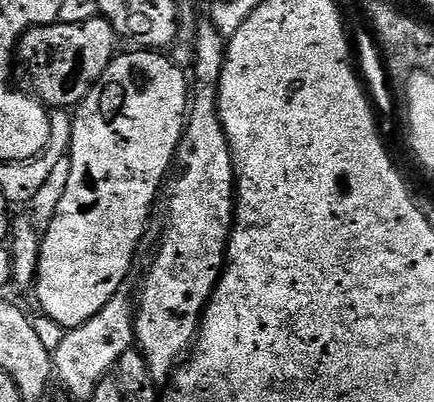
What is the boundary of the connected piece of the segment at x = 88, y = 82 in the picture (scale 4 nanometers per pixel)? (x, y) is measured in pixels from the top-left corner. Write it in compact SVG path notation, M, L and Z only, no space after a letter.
M101 16L83 22L59 20L52 26L33 26L21 40L20 54L30 65L30 82L38 101L55 110L77 107L116 57L118 42L120 36L110 21Z

